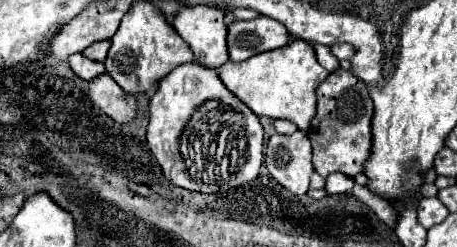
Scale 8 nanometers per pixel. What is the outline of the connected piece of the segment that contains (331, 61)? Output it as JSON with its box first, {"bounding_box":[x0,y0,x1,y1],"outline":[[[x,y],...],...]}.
{"bounding_box":[309,41,340,73],"outline":[[[311,41],[309,43],[313,46],[319,63],[330,73],[340,67],[338,59],[332,55],[328,46]]]}

